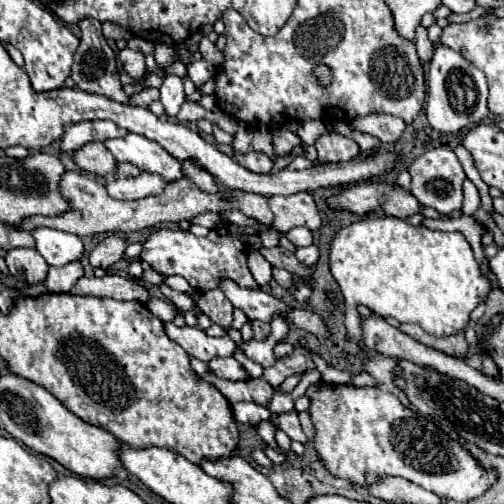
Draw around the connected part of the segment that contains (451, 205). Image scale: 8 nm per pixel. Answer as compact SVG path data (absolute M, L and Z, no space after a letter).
M430 149L412 161L408 171L412 175L410 191L416 195L416 199L420 199L420 203L434 207L438 213L452 213L456 209L462 209L462 183L466 179L466 173L452 149Z

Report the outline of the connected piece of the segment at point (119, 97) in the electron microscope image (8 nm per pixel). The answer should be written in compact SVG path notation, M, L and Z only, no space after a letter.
M84 19L84 21L80 21L80 31L82 31L80 47L78 47L76 55L74 55L74 65L72 65L70 77L74 79L74 83L78 85L78 89L82 89L82 91L104 95L108 99L114 99L118 103L128 105L130 97L124 93L124 87L120 83L118 59L116 59L116 53L106 43L104 35L102 35L102 25L96 19Z

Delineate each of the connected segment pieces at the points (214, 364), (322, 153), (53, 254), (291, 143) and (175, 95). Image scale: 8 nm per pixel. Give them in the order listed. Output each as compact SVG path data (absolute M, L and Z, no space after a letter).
M214 357L208 361L208 367L220 379L230 379L230 381L248 379L246 371L242 369L242 365L234 357Z
M326 133L318 139L316 143L318 149L318 159L320 161L350 161L354 159L360 149L352 139L346 139L338 133Z
M36 227L32 235L36 241L36 251L46 259L48 265L66 265L84 255L84 245L78 235L50 227Z
M276 129L276 131L274 131L274 141L272 141L272 145L274 145L276 155L286 155L288 151L298 149L298 147L302 145L302 139L300 139L296 133L288 131L288 129Z
M164 75L164 83L160 87L160 101L168 117L176 117L182 103L186 101L186 93L182 87L182 79L174 75Z

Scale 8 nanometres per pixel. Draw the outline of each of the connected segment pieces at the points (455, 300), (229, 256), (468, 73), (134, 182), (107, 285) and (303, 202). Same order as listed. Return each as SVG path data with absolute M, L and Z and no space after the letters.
M366 217L340 229L330 245L330 271L346 299L348 339L356 339L356 307L364 305L380 317L416 323L434 337L448 337L468 325L478 301L490 293L472 249L462 233L414 227L402 219Z
M222 223L220 227L212 229L208 233L208 237L196 237L190 231L182 231L182 229L158 229L144 243L140 261L146 261L154 271L158 271L162 275L184 277L198 291L216 289L220 275L228 275L228 279L240 283L242 287L258 289L258 283L254 281L254 277L246 265L248 247L244 247L244 243L240 243L240 239L238 239L240 231L254 233L254 229L250 229L250 227L236 227L232 223Z
M438 45L428 71L426 119L440 133L458 133L464 127L480 123L488 115L488 81L484 71L474 67L462 51Z
M142 171L138 177L124 177L124 179L118 177L112 183L108 183L106 189L114 199L130 201L130 199L146 199L146 197L162 195L168 185L170 183L162 175Z
M104 275L104 277L82 277L70 289L72 295L94 295L94 297L110 297L122 301L148 301L150 293L142 285L134 285L132 281L120 275Z
M310 193L268 197L268 205L274 213L274 221L270 227L278 233L288 233L294 227L306 227L316 231L322 225L316 203Z

